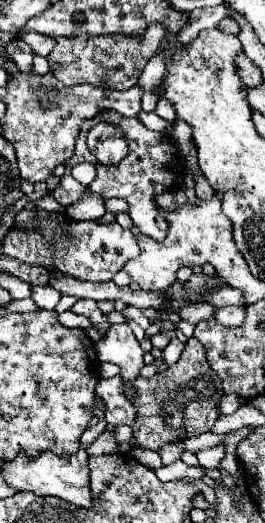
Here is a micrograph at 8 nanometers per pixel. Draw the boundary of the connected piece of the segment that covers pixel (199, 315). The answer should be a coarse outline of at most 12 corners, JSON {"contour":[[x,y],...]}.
{"contour":[[207,302],[183,306],[177,314],[187,322],[215,318],[215,306]]}

